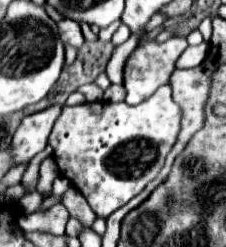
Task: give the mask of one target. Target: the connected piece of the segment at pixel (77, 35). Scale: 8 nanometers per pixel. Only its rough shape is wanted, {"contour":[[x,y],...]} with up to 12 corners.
{"contour":[[72,19],[58,21],[60,39],[72,47],[84,43],[80,25]]}

